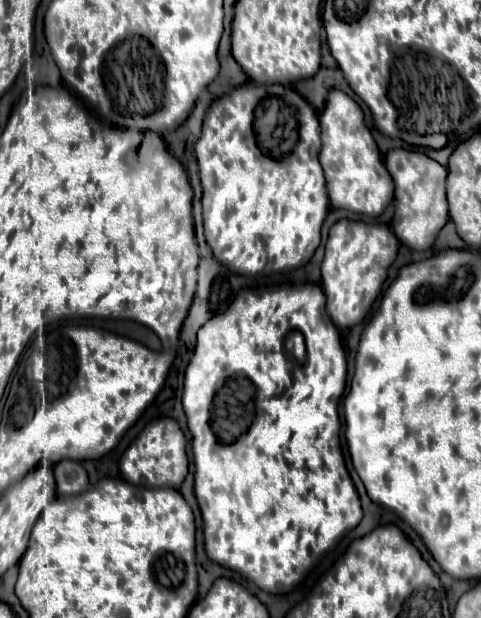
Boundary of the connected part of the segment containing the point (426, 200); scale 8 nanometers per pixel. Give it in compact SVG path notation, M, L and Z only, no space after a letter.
M393 148L385 156L385 166L395 182L393 200L393 222L395 236L415 250L423 250L433 244L437 232L447 222L447 200L445 200L445 176L447 170L431 156L423 152L411 152L405 148Z

